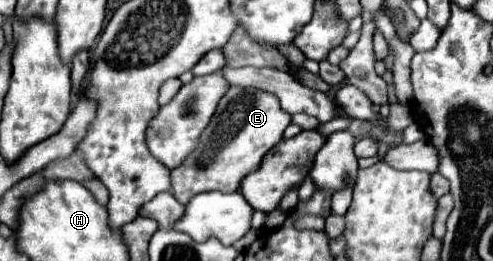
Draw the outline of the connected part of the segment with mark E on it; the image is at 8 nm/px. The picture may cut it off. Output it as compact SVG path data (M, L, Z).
M230 87L220 99L210 125L202 131L196 149L172 169L172 195L184 205L202 191L234 193L240 179L254 171L262 157L282 139L284 129L292 123L292 115L282 111L274 93L254 87Z

